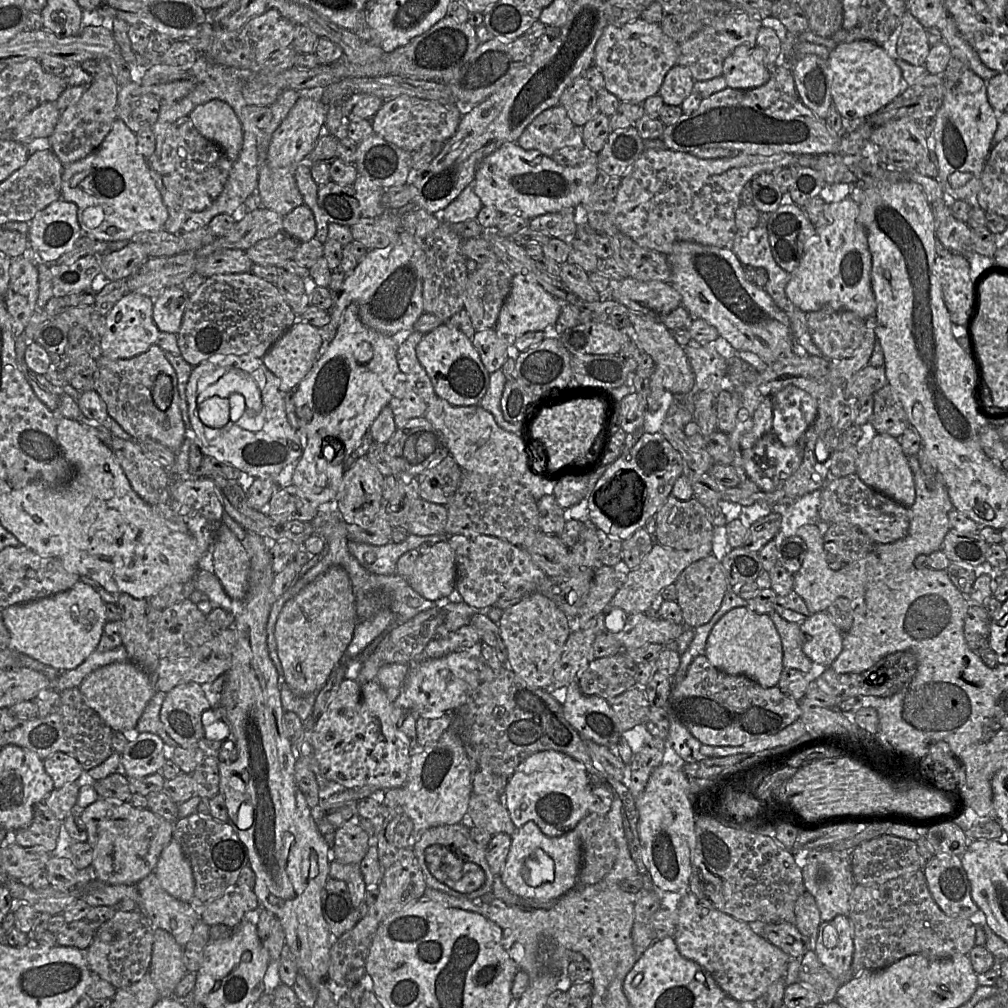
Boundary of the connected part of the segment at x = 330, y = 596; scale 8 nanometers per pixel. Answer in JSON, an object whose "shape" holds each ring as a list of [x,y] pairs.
{"shape":[[[341,566],[329,568],[284,604],[275,624],[274,635],[285,682],[295,695],[309,695],[319,691],[326,684],[335,666],[344,659],[358,623],[350,578]]]}

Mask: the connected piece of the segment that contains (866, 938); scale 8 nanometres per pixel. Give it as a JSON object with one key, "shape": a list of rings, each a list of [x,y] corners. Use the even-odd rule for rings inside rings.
{"shape":[[[923,870],[891,879],[877,886],[855,884],[850,896],[848,917],[853,925],[854,953],[851,968],[846,975],[834,978],[820,963],[814,950],[807,951],[801,958],[798,982],[811,988],[818,995],[821,1003],[833,1001],[838,988],[862,971],[882,970],[911,954],[923,954],[932,959],[968,955],[975,946],[976,926],[970,919],[949,917],[939,908],[928,889]]]}

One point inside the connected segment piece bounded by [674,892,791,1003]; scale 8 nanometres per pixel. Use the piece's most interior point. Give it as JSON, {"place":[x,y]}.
{"place":[743,964]}

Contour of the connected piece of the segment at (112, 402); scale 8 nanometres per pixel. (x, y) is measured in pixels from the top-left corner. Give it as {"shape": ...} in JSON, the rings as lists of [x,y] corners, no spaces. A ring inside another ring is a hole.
{"shape":[[[152,345],[145,353],[129,359],[110,359],[101,355],[97,359],[97,367],[98,379],[94,390],[106,404],[108,415],[136,440],[152,439],[177,452],[186,438],[186,429],[179,406],[177,373],[165,352]],[[160,374],[166,374],[172,380],[173,395],[166,410],[157,408],[152,397],[155,380]]]}

